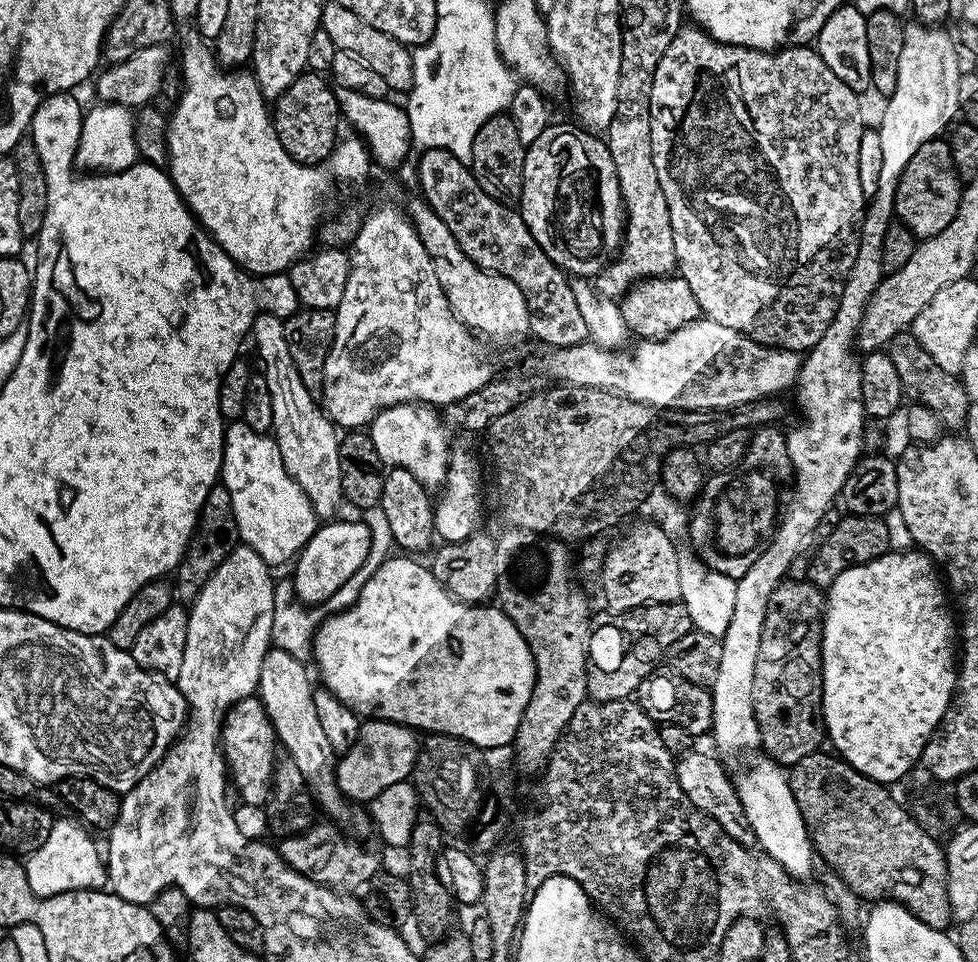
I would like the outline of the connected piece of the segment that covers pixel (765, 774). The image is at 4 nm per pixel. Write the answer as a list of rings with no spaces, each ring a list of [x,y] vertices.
[[[760,758],[753,768],[748,768],[734,780],[736,793],[746,810],[746,818],[750,818],[750,826],[756,835],[756,844],[767,859],[781,865],[789,877],[811,877],[814,849],[808,827],[798,810],[798,802],[794,802],[792,785],[785,769],[775,760]]]

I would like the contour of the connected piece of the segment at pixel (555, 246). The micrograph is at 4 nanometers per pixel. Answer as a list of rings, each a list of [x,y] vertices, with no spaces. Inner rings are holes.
[[[556,122],[549,123],[548,128],[542,130],[542,134],[538,134],[538,138],[534,138],[534,142],[525,147],[524,181],[522,182],[522,194],[520,195],[518,211],[520,217],[526,222],[530,234],[534,234],[534,242],[538,242],[538,246],[542,246],[542,250],[546,254],[546,258],[550,258],[550,262],[554,262],[559,268],[563,268],[565,273],[571,274],[573,277],[595,278],[608,267],[610,261],[620,251],[620,246],[624,239],[624,209],[620,199],[618,174],[614,170],[614,158],[610,158],[610,150],[607,143],[601,137],[599,140],[596,137],[599,135],[595,131],[585,130],[580,126],[575,127],[571,128],[568,124],[556,124]]]

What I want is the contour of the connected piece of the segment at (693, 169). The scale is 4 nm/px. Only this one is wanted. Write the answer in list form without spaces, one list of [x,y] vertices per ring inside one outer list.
[[[699,26],[681,27],[677,32],[674,42],[666,46],[666,54],[662,54],[662,62],[658,62],[658,70],[654,70],[654,86],[650,86],[650,142],[652,143],[652,161],[654,170],[658,170],[658,186],[662,186],[662,194],[666,194],[666,206],[670,206],[670,226],[674,230],[674,254],[676,255],[676,266],[678,274],[694,290],[694,298],[698,298],[698,306],[701,313],[707,319],[714,322],[722,322],[722,326],[730,326],[730,330],[738,330],[743,336],[748,336],[752,340],[757,340],[759,344],[766,344],[769,348],[786,348],[789,352],[804,354],[812,349],[830,326],[831,319],[834,318],[838,310],[839,298],[843,293],[844,280],[848,277],[848,272],[854,266],[855,256],[858,254],[861,224],[864,220],[866,209],[866,197],[862,194],[862,182],[858,182],[858,142],[862,142],[862,134],[866,127],[864,116],[860,113],[861,97],[822,58],[816,53],[812,46],[789,46],[774,52],[763,52],[757,48],[747,48],[746,46],[734,46],[733,44],[723,44],[714,37],[709,36],[703,28]]]

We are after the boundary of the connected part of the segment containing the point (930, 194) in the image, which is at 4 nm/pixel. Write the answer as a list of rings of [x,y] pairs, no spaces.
[[[937,138],[920,146],[907,163],[898,182],[895,219],[905,224],[917,238],[927,238],[946,230],[960,205],[962,181],[950,154],[947,139]]]

